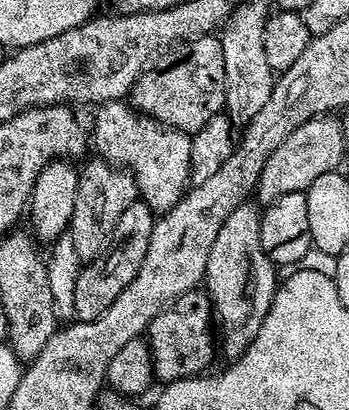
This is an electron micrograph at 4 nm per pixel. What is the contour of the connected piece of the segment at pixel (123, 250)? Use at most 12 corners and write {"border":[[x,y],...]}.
{"border":[[122,212],[112,244],[81,265],[74,318],[98,320],[138,276],[154,212]]}

